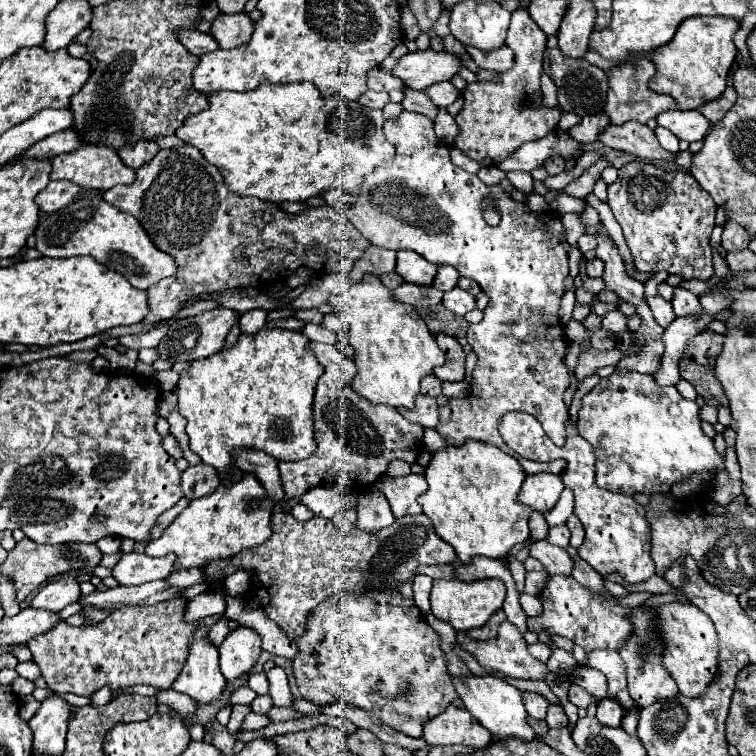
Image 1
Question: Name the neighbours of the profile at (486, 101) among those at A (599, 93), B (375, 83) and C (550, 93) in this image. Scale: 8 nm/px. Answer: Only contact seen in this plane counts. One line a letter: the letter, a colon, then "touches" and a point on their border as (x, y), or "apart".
A: touches (542, 55)
B: apart
C: touches (541, 94)

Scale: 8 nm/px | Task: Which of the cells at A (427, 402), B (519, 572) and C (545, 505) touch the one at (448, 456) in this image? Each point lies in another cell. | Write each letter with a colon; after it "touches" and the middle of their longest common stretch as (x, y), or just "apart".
A: apart
B: touches (514, 545)
C: touches (518, 494)

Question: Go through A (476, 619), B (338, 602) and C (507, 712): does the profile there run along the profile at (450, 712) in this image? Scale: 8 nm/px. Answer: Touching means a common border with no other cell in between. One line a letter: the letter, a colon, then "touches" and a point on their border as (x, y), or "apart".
A: apart
B: touches (433, 717)
C: touches (478, 721)

